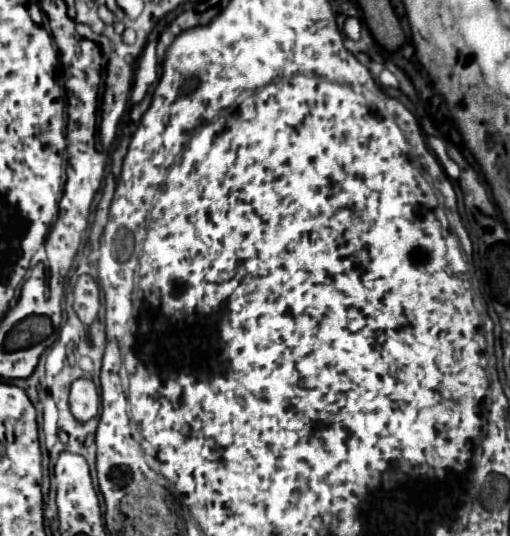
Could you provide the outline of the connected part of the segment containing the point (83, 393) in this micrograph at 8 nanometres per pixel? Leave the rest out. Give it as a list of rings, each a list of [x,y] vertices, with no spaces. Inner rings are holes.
[[[77,380],[71,384],[69,394],[69,408],[77,422],[87,422],[93,416],[97,416],[99,410],[99,394],[93,382],[89,380]]]

